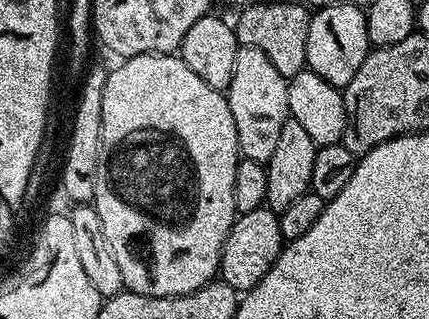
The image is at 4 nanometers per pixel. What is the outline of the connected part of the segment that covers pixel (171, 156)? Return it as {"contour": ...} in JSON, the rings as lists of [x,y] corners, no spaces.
{"contour":[[[178,54],[132,55],[124,58],[120,63],[123,64],[121,64],[116,71],[114,71],[114,69],[108,70],[105,89],[101,97],[101,141],[99,142],[99,164],[97,165],[97,189],[95,190],[93,206],[97,217],[101,217],[101,229],[105,233],[105,241],[109,241],[109,249],[113,249],[113,257],[117,257],[117,266],[121,269],[123,286],[126,290],[137,293],[138,295],[148,295],[149,297],[177,297],[178,295],[188,295],[197,289],[201,289],[205,284],[212,282],[212,280],[216,278],[223,246],[229,237],[229,229],[235,224],[237,218],[237,212],[233,205],[233,181],[237,178],[237,165],[241,158],[239,154],[239,142],[237,141],[237,125],[233,125],[233,113],[227,104],[226,94],[217,89],[213,89],[209,85],[205,85],[205,81],[201,81],[201,77],[197,77],[197,73],[193,73],[193,69],[189,69],[189,65],[185,65],[185,61]]]}

